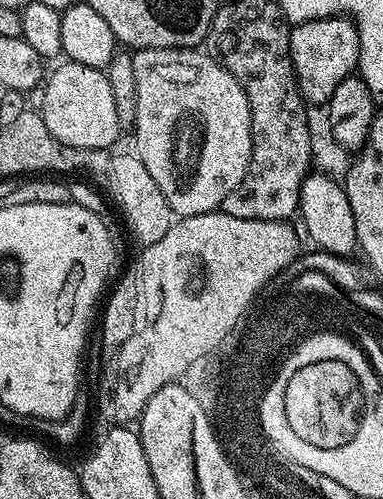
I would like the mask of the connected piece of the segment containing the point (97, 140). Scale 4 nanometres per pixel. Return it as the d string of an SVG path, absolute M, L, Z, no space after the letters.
M67 60L61 61L56 71L47 75L43 83L44 110L42 117L50 135L62 144L74 148L109 149L120 138L122 127L118 107L114 104L114 91L104 70L90 68Z

